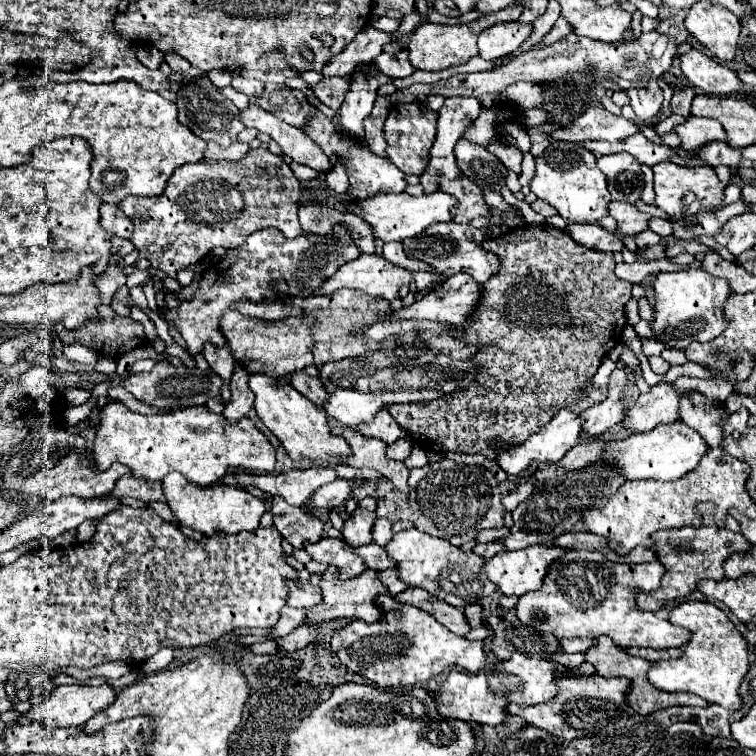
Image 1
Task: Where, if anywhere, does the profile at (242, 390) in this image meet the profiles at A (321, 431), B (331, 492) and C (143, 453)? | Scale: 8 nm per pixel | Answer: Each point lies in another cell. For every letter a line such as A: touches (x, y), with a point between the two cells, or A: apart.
A: touches (250, 389)
B: apart
C: touches (232, 422)

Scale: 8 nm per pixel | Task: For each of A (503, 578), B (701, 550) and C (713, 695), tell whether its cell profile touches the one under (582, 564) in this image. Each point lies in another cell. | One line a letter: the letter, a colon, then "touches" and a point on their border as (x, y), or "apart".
A: touches (543, 576)
B: touches (651, 590)
C: touches (682, 628)

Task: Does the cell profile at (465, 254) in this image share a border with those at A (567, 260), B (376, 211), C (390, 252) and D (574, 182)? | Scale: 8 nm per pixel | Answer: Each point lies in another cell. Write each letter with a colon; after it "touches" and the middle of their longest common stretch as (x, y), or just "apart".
A: touches (494, 256)
B: touches (424, 229)
C: touches (415, 258)
D: apart

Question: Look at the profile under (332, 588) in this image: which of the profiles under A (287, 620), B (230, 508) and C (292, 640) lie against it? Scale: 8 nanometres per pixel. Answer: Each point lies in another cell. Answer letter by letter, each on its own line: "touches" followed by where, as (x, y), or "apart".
A: touches (304, 616)
B: apart
C: touches (310, 623)

